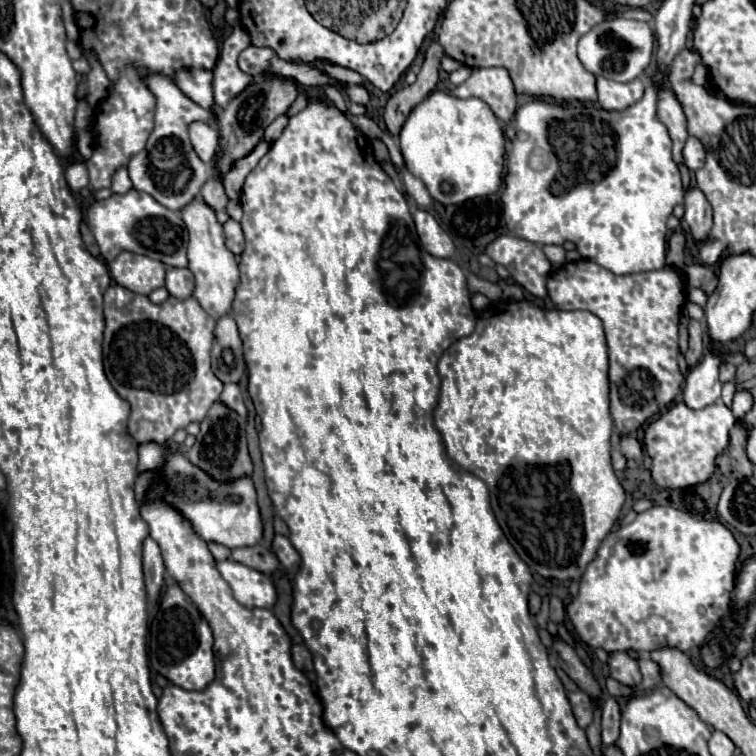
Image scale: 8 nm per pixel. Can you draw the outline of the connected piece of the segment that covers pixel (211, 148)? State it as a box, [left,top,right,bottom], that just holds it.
[188,121,218,163]

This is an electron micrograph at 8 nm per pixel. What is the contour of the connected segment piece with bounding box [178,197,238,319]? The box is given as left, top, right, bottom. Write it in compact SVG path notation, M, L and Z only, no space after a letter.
M200 197L192 199L192 203L188 203L188 207L182 207L178 213L184 219L190 233L188 269L194 273L196 279L194 297L210 317L220 319L230 311L234 289L238 285L238 265L232 251L228 251L226 247L222 223L216 219L216 211L212 211L212 207L208 207Z

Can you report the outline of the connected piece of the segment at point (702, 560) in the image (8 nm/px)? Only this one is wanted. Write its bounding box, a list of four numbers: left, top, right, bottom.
[568,507,740,653]

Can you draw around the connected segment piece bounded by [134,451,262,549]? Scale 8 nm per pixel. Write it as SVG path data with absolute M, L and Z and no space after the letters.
M172 451L166 455L166 461L158 473L156 471L138 473L134 487L138 505L144 505L148 501L148 493L156 485L164 485L162 501L168 503L172 509L180 511L202 541L220 543L228 549L258 545L262 541L262 521L256 503L256 489L250 477L220 483L212 479L206 471L200 471L200 467L192 465L184 453Z

